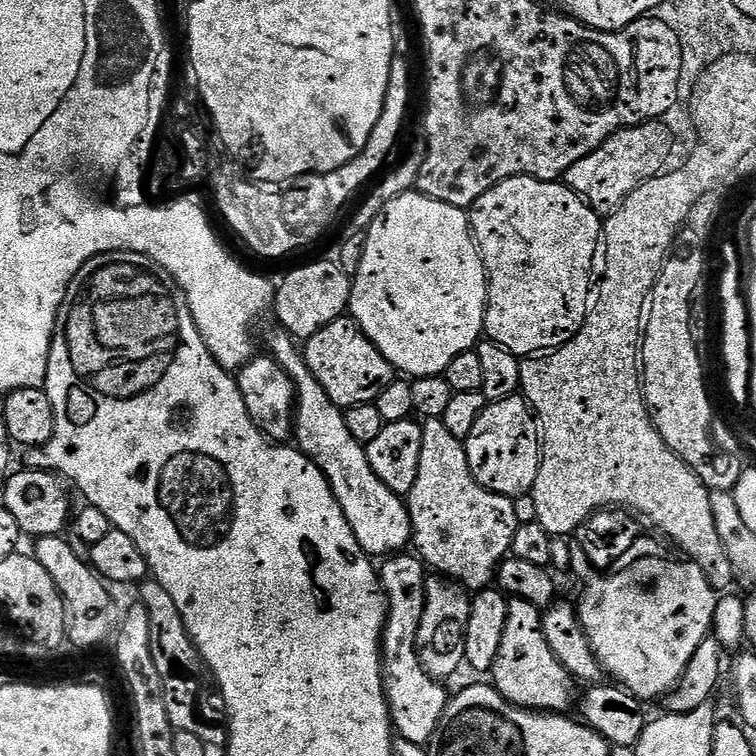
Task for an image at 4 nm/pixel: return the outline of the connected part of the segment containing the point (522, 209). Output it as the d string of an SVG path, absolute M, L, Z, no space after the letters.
M515 176L509 180L498 182L478 202L474 202L470 209L470 223L472 225L472 237L480 248L480 254L484 257L484 268L488 271L488 309L484 315L484 330L487 339L493 344L502 346L510 350L521 358L531 358L537 354L547 354L562 344L569 344L580 332L585 318L588 316L590 307L590 292L588 287L593 287L594 272L592 276L592 263L597 263L598 249L602 244L602 218L585 202L574 190L570 190L563 182L553 182L551 180L535 180L529 176Z

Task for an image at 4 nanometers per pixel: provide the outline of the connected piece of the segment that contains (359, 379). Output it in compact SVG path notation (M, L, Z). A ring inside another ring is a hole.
M347 315L337 317L306 340L302 351L310 366L310 374L322 382L322 390L330 394L338 407L345 409L376 401L378 394L386 390L394 379L394 369L383 354L370 342L367 334Z

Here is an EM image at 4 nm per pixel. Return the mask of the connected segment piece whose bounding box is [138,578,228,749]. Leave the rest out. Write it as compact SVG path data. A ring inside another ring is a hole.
M149 578L143 581L143 583L139 585L138 591L140 591L140 596L138 596L139 603L143 604L149 618L150 654L154 654L154 667L158 670L158 678L162 678L162 690L164 691L164 701L166 702L166 714L170 714L170 722L172 723L173 728L176 730L187 730L187 732L194 734L197 738L202 738L202 742L211 746L213 749L223 749L228 743L228 711L224 708L224 699L219 696L218 689L208 669L204 667L204 659L200 657L200 652L196 648L196 644L190 637L188 637L186 626L178 614L178 606L174 606L174 598L170 598L170 594L154 578Z

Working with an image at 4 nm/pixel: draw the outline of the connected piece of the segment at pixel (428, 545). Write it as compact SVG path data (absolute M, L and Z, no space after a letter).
M424 420L422 430L422 459L418 462L418 478L414 490L406 497L412 519L414 548L419 559L429 569L459 582L465 589L479 590L493 583L500 561L509 555L512 539L518 527L514 514L514 499L486 490L474 478L468 465L464 441L454 438L442 420Z

